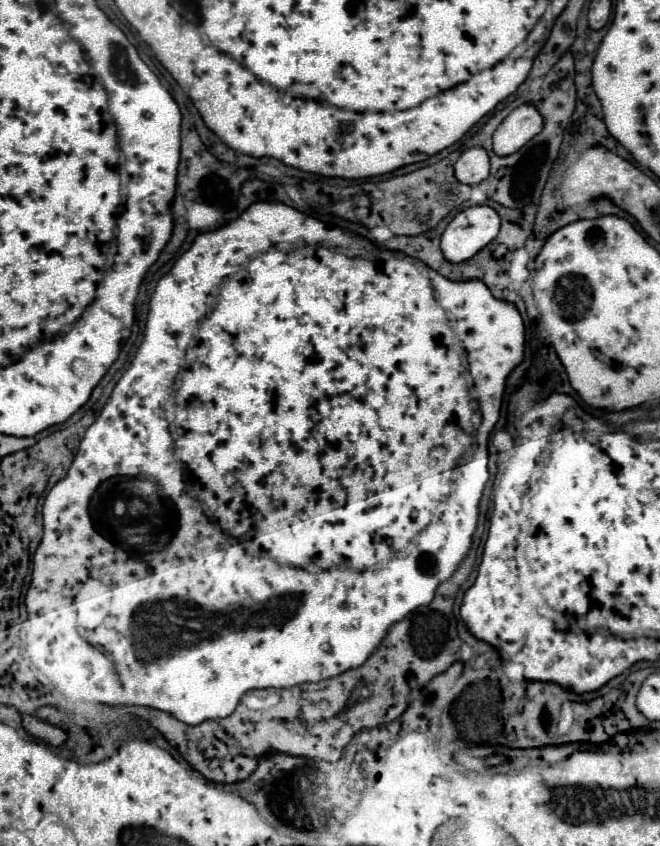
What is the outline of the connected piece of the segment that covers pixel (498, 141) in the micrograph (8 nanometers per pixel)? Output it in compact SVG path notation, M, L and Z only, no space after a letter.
M533 105L513 109L493 133L493 153L499 157L519 151L533 135L541 131L541 115Z

